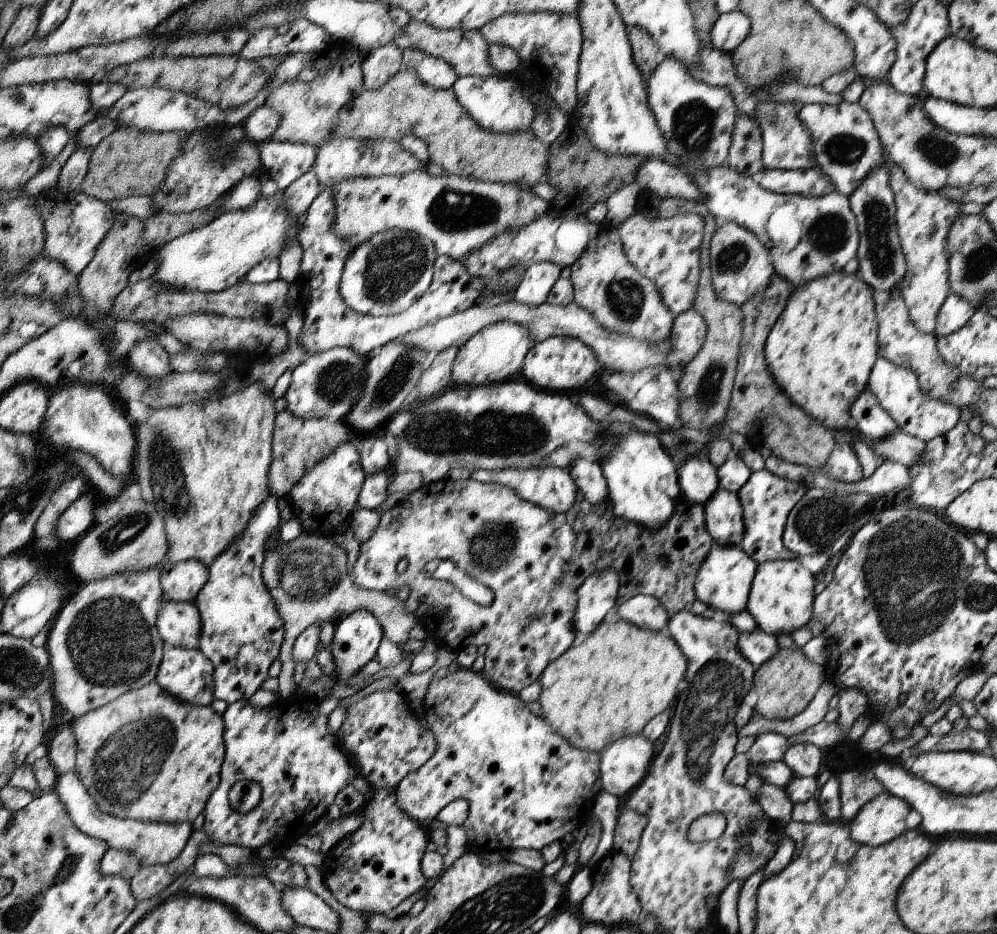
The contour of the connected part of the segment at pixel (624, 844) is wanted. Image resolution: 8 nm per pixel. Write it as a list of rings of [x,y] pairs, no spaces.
[[[634,809],[624,810],[615,825],[613,850],[624,851],[630,859],[634,857],[638,853],[642,832],[646,826],[646,815]]]

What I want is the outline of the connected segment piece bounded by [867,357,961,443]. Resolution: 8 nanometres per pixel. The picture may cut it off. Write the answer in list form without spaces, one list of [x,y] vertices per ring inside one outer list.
[[[879,357],[871,370],[867,388],[879,400],[884,410],[898,423],[899,428],[925,443],[933,438],[950,433],[959,424],[960,409],[942,399],[933,399],[923,393],[917,374]]]

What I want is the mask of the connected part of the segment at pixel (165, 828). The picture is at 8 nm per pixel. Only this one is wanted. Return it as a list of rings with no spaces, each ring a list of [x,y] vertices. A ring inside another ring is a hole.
[[[76,772],[58,775],[54,791],[57,792],[67,806],[67,813],[70,815],[72,822],[84,834],[104,841],[108,849],[127,851],[131,855],[135,855],[144,867],[165,865],[172,862],[184,850],[190,835],[193,833],[193,823],[189,822],[155,823],[134,819],[119,819],[118,817],[104,814],[89,795],[87,788],[82,784]]]

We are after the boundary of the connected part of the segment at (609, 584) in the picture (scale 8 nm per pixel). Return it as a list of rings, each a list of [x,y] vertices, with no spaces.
[[[600,567],[578,588],[578,604],[574,614],[575,642],[582,644],[586,636],[592,634],[605,620],[608,610],[617,604],[619,598],[619,574],[610,568]]]

